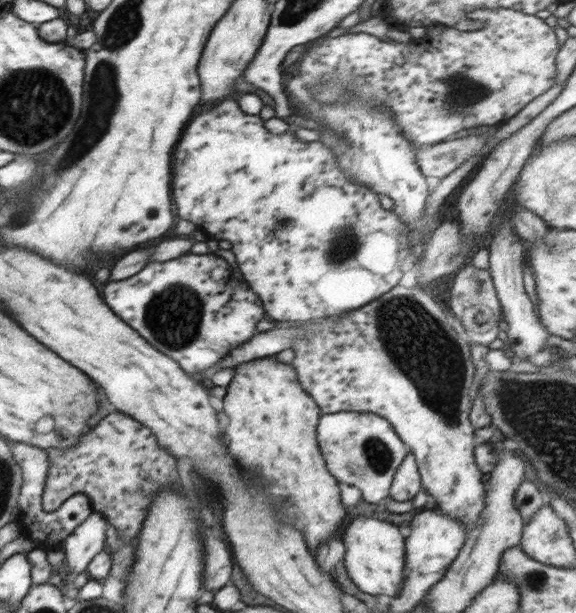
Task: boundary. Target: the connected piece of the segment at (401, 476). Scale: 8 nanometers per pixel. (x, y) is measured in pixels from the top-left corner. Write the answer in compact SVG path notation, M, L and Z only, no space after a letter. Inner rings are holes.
M409 452L394 475L390 487L390 498L396 502L406 502L413 500L419 491L422 491L422 479L418 472L416 459Z

